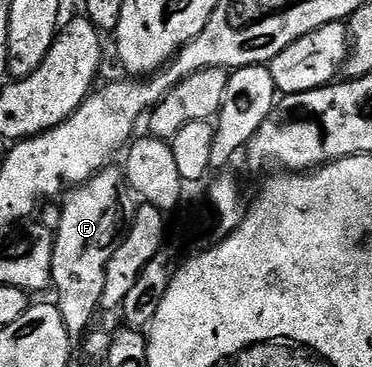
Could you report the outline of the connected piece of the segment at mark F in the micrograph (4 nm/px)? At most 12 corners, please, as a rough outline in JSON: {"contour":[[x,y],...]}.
{"contour":[[121,168],[60,201],[51,286],[71,342],[136,216]]}

